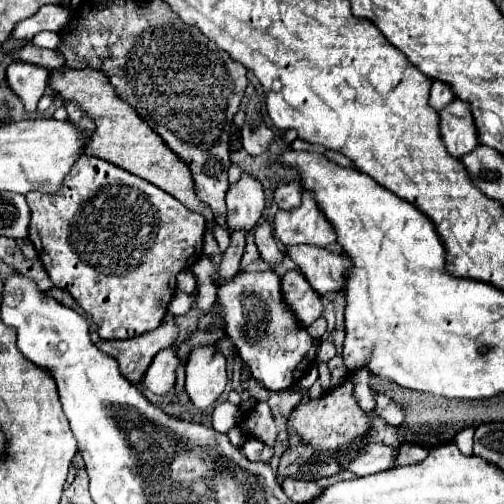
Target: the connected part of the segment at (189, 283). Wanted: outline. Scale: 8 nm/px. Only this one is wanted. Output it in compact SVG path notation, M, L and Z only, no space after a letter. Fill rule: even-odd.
M183 271L183 273L179 273L176 279L176 289L178 289L178 291L190 294L195 289L195 277L193 277L191 271Z

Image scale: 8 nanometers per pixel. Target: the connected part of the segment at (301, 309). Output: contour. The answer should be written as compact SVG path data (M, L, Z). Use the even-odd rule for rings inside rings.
M289 271L281 277L281 295L301 327L309 327L323 311L319 295L297 271Z

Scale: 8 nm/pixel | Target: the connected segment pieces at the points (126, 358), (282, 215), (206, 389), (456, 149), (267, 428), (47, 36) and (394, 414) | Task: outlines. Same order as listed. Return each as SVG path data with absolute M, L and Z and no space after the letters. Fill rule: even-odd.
M165 317L165 321L155 331L121 341L99 339L97 347L117 359L125 379L129 379L131 383L139 383L145 377L145 371L149 369L153 357L165 347L171 347L175 339L177 339L177 323Z
M303 193L301 205L289 211L279 209L275 215L275 235L283 245L315 245L315 247L327 247L335 243L337 235L333 227L329 227L329 221L319 211L317 203L313 201L313 193Z
M199 345L189 353L185 391L197 409L207 409L217 401L227 385L227 361L219 347Z
M451 101L439 111L439 131L453 157L477 147L477 129L473 129L473 117L469 117L469 105L461 105L461 101Z
M257 401L257 405L245 415L241 429L245 433L253 433L253 437L265 441L267 445L275 443L275 435L277 435L277 427L273 423L273 415L267 403Z
M39 31L39 33L35 33L31 43L37 45L37 47L49 47L49 49L57 49L57 45L61 45L59 33L53 33L53 31Z
M377 395L375 401L377 401L377 405L375 405L375 413L383 419L385 425L397 427L397 425L403 423L403 419L405 419L405 409L401 409L397 403L389 401L385 395Z

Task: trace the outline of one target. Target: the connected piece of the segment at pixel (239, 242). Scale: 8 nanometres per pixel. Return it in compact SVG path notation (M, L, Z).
M235 231L231 235L231 245L227 247L227 251L223 253L223 261L217 267L217 275L221 279L231 279L233 275L237 275L241 271L239 263L241 263L241 255L243 255L243 247L245 247L245 231Z

